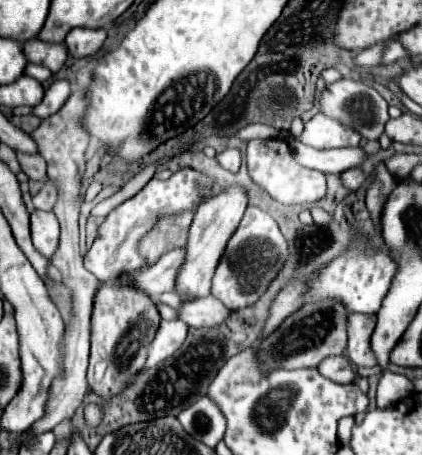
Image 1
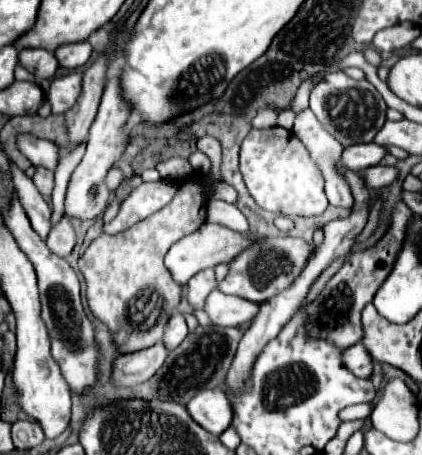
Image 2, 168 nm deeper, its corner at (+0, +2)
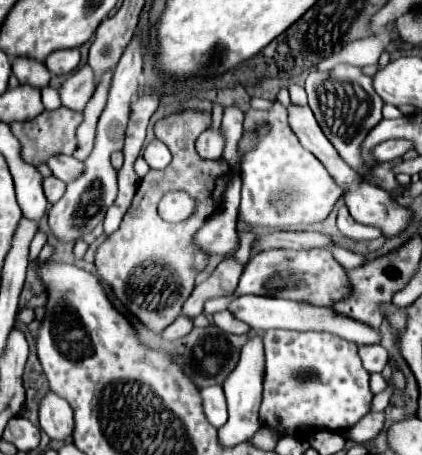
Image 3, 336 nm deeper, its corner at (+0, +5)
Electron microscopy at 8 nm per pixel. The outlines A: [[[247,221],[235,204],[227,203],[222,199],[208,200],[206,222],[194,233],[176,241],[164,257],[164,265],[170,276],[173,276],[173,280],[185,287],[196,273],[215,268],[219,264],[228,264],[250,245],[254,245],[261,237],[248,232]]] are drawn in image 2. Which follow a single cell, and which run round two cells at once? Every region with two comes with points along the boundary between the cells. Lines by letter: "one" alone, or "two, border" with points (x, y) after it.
A: two, border (206, 222), (215, 221), (232, 230), (247, 232)

